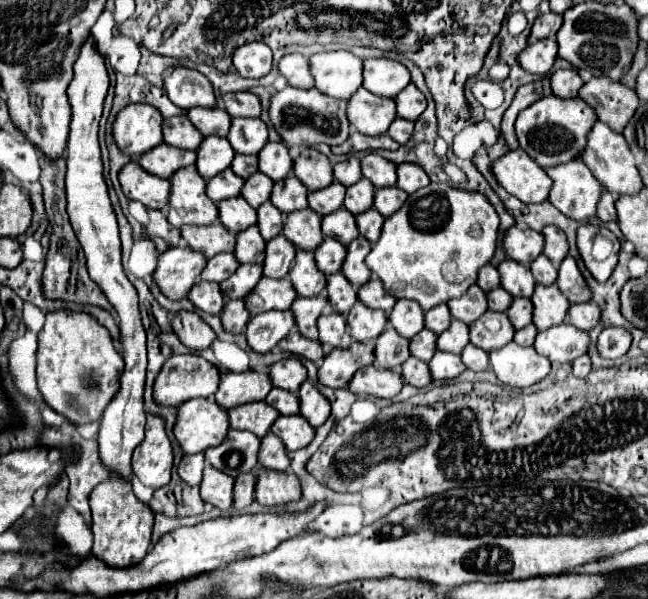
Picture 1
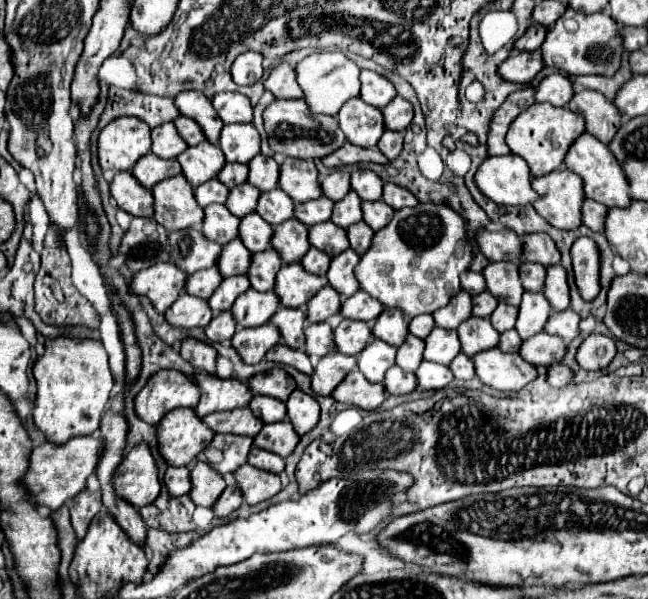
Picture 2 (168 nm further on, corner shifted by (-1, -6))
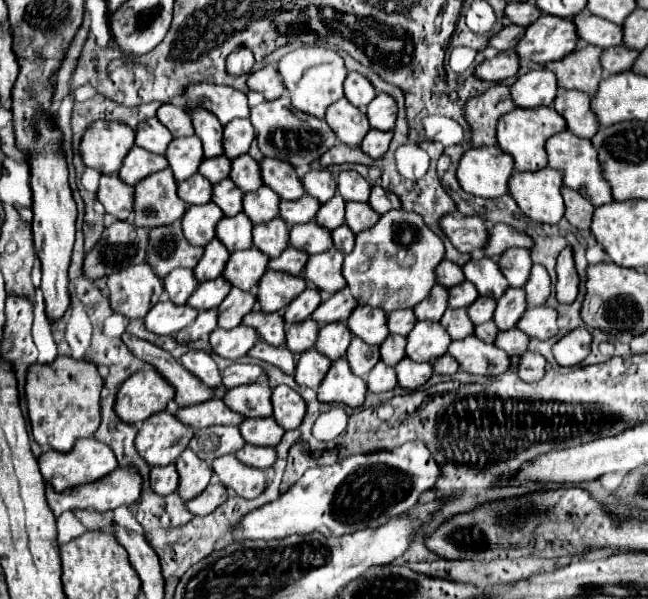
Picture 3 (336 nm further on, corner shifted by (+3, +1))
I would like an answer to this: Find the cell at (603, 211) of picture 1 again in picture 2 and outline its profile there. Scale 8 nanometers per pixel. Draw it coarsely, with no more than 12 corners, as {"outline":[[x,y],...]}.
{"outline":[[594,200],[582,206],[584,224],[594,232],[604,230],[606,206]]}

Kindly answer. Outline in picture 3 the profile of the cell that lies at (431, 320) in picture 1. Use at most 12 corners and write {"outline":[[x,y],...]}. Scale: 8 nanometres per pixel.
{"outline":[[412,309],[388,315],[388,331],[408,335],[416,319]]}

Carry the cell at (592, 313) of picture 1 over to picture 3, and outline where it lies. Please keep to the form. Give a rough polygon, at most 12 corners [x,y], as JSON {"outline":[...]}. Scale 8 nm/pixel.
{"outline":[[528,307],[516,323],[534,339],[558,333],[558,313],[550,307]]}

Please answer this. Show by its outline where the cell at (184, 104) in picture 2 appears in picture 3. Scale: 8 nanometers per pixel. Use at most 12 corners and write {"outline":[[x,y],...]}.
{"outline":[[206,109],[192,115],[204,157],[224,155],[222,125]]}

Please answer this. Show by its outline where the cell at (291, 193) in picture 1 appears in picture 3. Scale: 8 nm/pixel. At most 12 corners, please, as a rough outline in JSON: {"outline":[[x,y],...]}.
{"outline":[[262,185],[242,199],[252,223],[278,217],[280,197]]}

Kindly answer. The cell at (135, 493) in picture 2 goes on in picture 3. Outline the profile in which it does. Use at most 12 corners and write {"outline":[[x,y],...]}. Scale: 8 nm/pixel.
{"outline":[[120,469],[70,491],[48,485],[56,517],[64,511],[98,513],[132,505],[140,497],[136,469]]}

